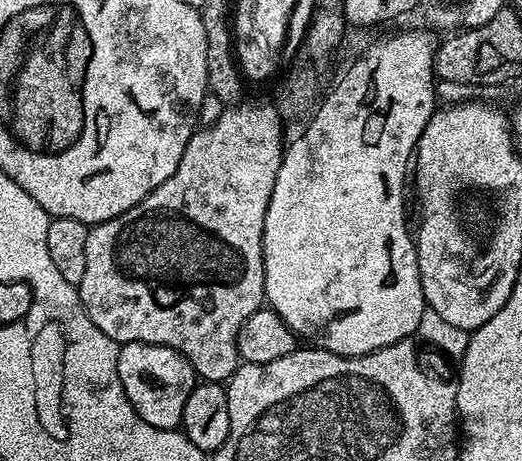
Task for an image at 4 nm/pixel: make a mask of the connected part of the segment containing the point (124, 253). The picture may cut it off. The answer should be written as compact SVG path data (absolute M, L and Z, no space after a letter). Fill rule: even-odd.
M239 102L233 106L223 107L220 118L215 124L209 127L199 127L188 142L188 146L184 146L184 154L180 158L180 166L176 166L176 170L172 174L172 178L168 178L160 186L156 186L156 190L152 190L152 194L145 196L139 204L132 206L132 210L128 210L122 216L117 216L115 220L105 220L103 224L95 224L90 228L88 234L88 246L86 248L86 265L84 266L84 278L78 283L78 297L82 299L84 310L88 314L88 318L92 318L92 322L96 322L96 326L100 326L100 330L104 330L104 334L108 334L108 338L115 340L119 346L131 344L132 342L144 342L145 344L159 344L160 346L168 346L172 350L179 352L181 356L193 366L195 373L203 381L206 382L225 382L229 380L230 375L238 369L240 363L238 359L238 331L240 326L244 326L244 322L248 322L251 314L256 314L258 308L263 307L266 291L264 290L264 254L262 253L262 239L264 238L264 214L268 214L268 202L272 198L272 186L276 186L276 174L282 165L282 154L284 151L284 140L282 144L282 116L270 104L246 104L247 102Z

